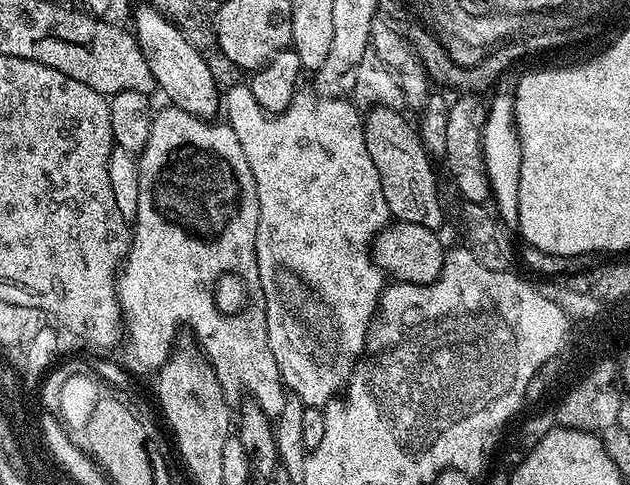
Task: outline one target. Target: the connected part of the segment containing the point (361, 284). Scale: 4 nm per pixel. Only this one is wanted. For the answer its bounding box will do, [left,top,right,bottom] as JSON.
[225,83,392,407]

